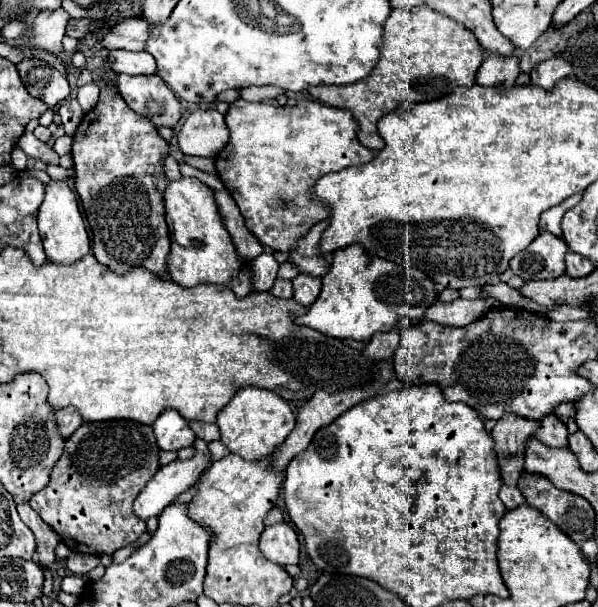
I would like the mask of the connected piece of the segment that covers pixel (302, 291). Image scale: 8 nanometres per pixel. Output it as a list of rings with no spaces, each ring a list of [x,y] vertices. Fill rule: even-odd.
[[[299,274],[299,276],[293,280],[293,290],[295,290],[295,296],[293,296],[293,298],[295,298],[299,304],[309,306],[309,304],[313,304],[313,300],[317,300],[317,296],[319,296],[321,278]]]

